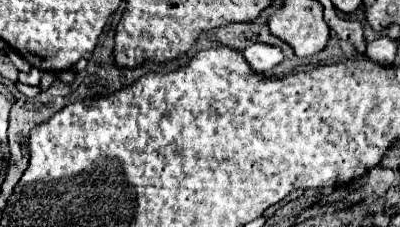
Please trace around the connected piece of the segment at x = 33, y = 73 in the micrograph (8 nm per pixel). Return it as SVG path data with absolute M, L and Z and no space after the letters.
M32 67L32 70L27 73L19 71L18 82L25 85L37 86L39 85L42 76L43 71L40 71L38 68Z

